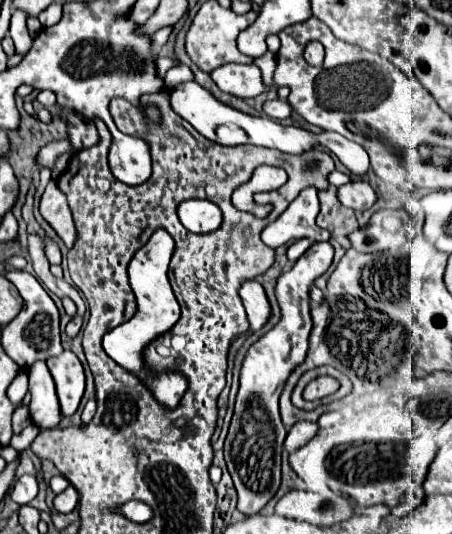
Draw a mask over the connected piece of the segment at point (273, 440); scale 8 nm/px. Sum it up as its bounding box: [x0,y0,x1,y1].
[225,241,333,517]

